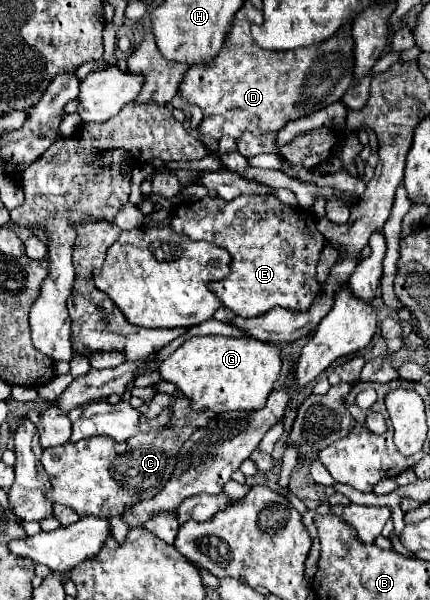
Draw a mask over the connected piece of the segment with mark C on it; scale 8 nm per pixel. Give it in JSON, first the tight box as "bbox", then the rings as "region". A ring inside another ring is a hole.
{"bbox":[41,394,211,518],"region":[[[155,394],[147,408],[147,416],[157,416],[165,406],[171,408],[173,426],[161,432],[137,434],[123,444],[117,444],[109,436],[93,436],[79,442],[67,442],[57,448],[47,448],[41,456],[43,468],[49,474],[51,488],[45,496],[51,502],[73,508],[79,516],[97,514],[97,518],[109,518],[121,514],[125,506],[133,506],[139,500],[153,498],[169,480],[181,444],[197,430],[203,428],[211,412],[195,412],[189,408],[189,400],[173,398],[169,394]]]}

